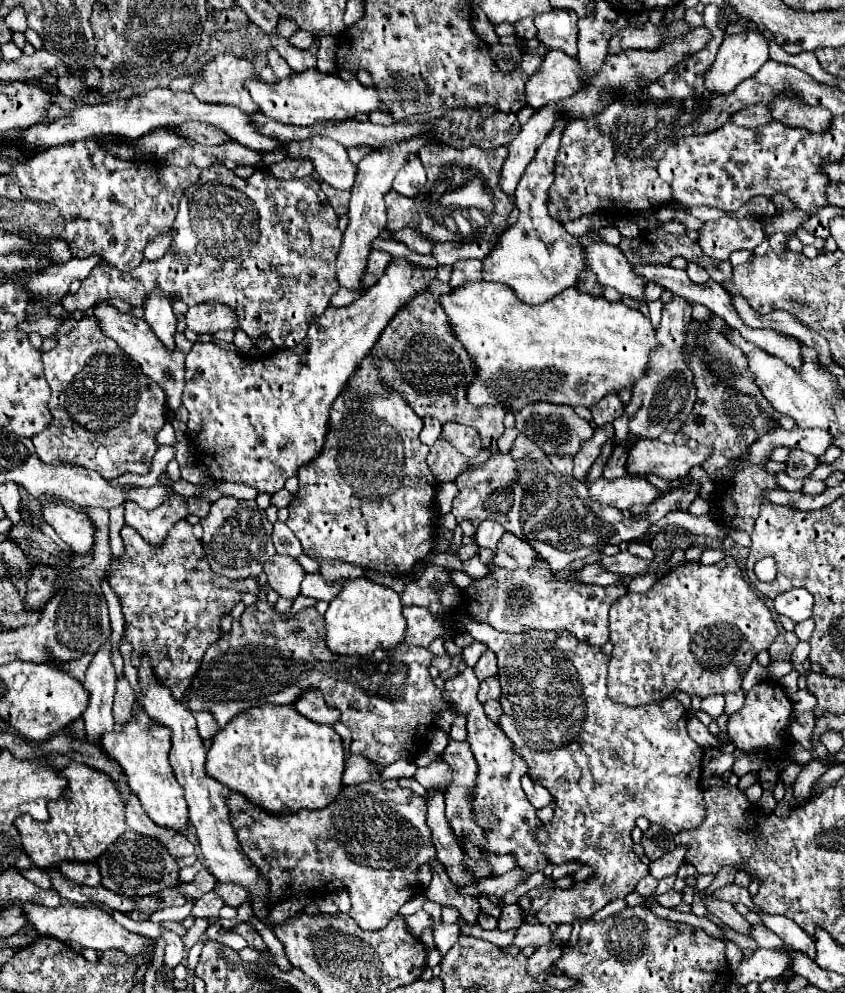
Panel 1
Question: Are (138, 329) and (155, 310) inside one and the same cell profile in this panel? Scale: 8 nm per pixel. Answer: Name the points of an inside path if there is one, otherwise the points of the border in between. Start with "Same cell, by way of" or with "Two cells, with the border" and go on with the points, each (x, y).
Two cells, with the border (143, 319), (150, 325), (153, 333), (156, 334), (169, 353), (175, 353), (177, 349)

